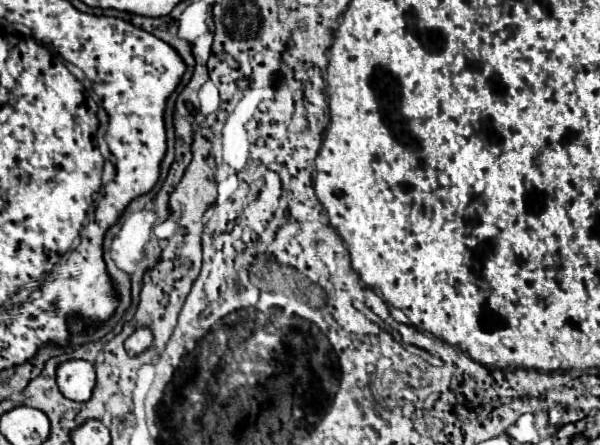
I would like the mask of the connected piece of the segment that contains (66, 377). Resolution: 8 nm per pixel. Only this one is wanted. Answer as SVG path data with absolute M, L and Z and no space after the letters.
M66 361L58 367L58 387L72 401L88 401L96 385L94 367L88 361Z

